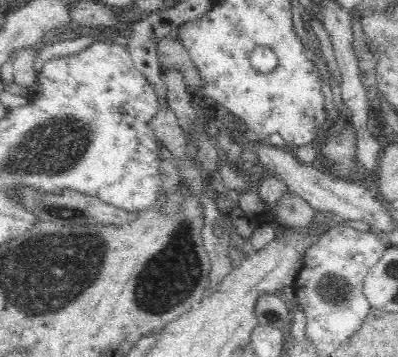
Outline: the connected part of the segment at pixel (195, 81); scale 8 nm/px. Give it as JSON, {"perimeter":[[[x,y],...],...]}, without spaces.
{"perimeter":[[[176,34],[161,38],[156,46],[161,74],[164,73],[167,65],[171,65],[171,67],[181,71],[183,78],[185,78],[185,85],[191,91],[197,91],[204,84],[202,77],[193,65],[190,53]]]}

